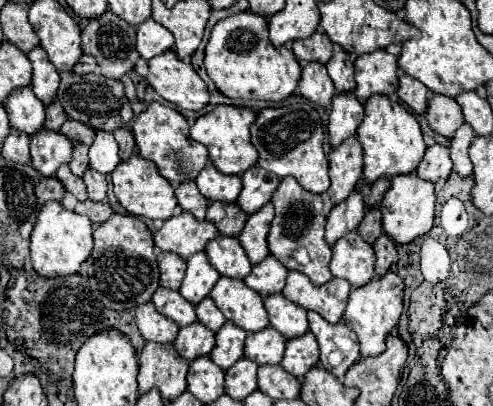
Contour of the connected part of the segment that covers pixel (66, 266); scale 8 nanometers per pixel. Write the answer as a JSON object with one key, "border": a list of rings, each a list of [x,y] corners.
{"border":[[[49,202],[41,208],[35,228],[31,232],[31,260],[33,268],[41,276],[69,276],[79,272],[81,262],[89,258],[93,250],[93,222],[87,216],[65,210],[59,202]]]}

